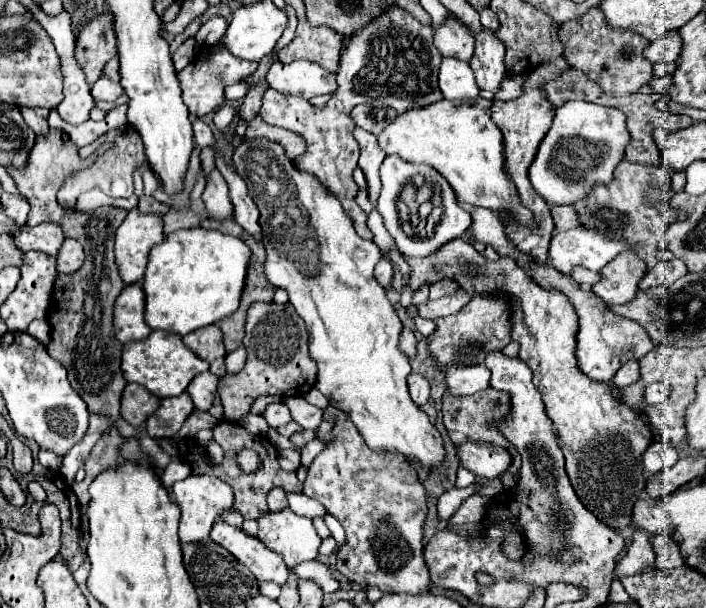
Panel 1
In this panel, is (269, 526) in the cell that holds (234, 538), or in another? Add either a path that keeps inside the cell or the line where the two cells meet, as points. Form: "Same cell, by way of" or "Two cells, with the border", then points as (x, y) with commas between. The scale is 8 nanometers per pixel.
Two cells, with the border (259, 538), (267, 548), (281, 555), (288, 565)

